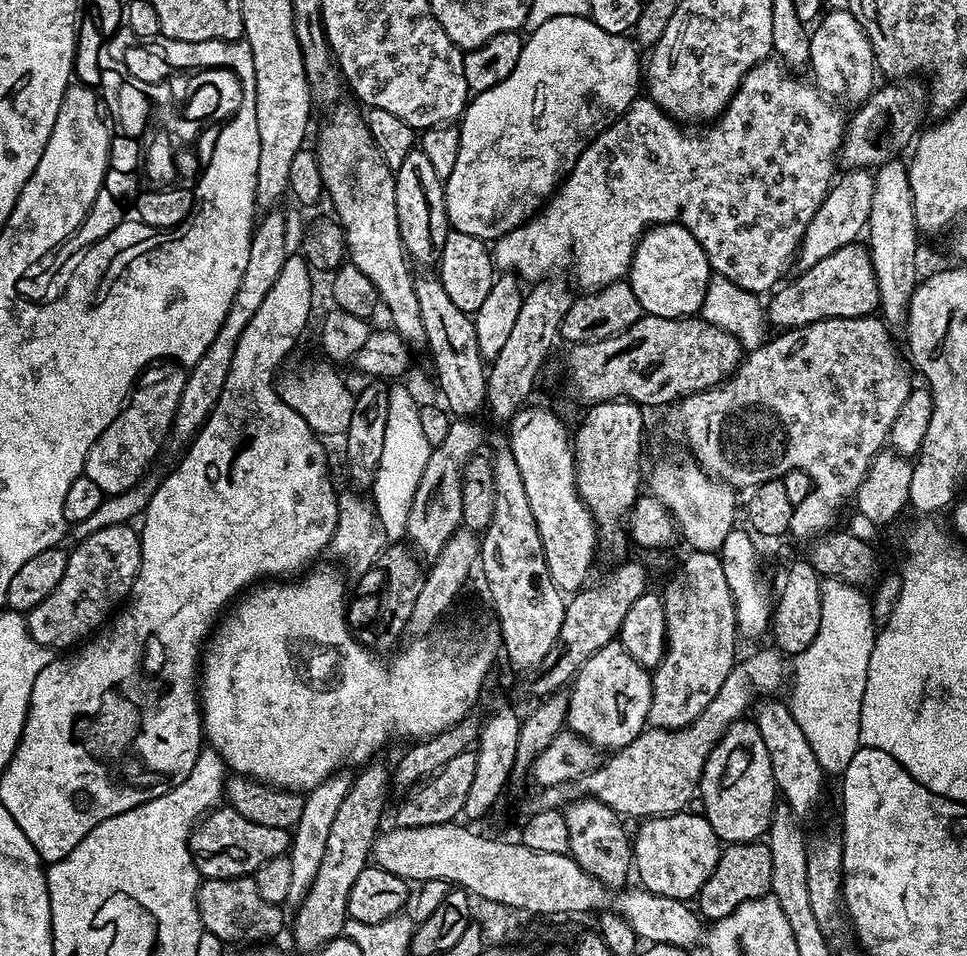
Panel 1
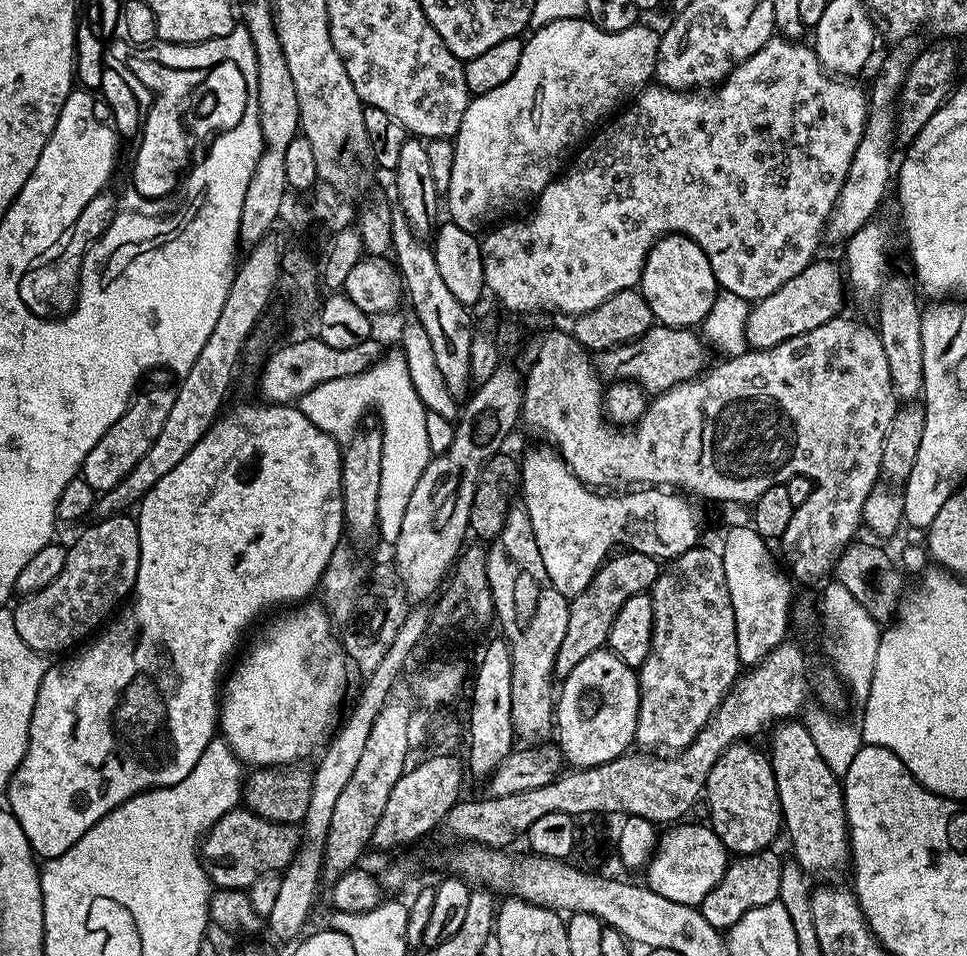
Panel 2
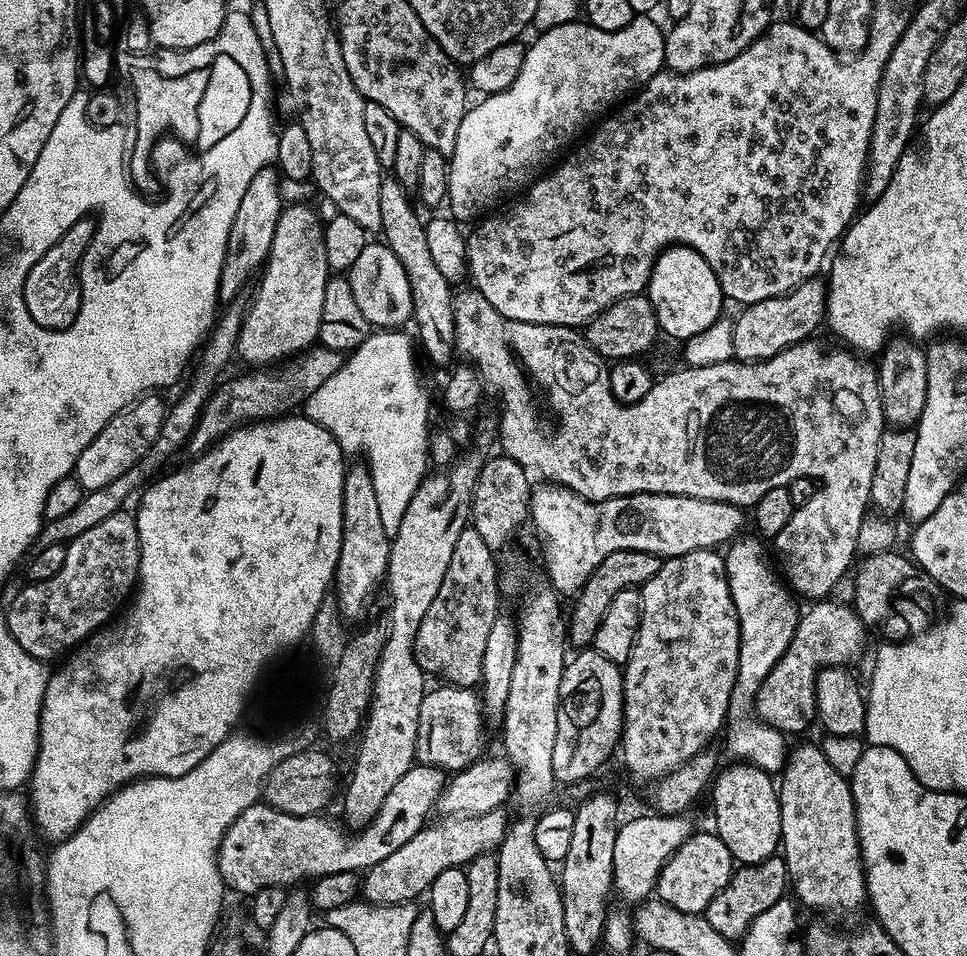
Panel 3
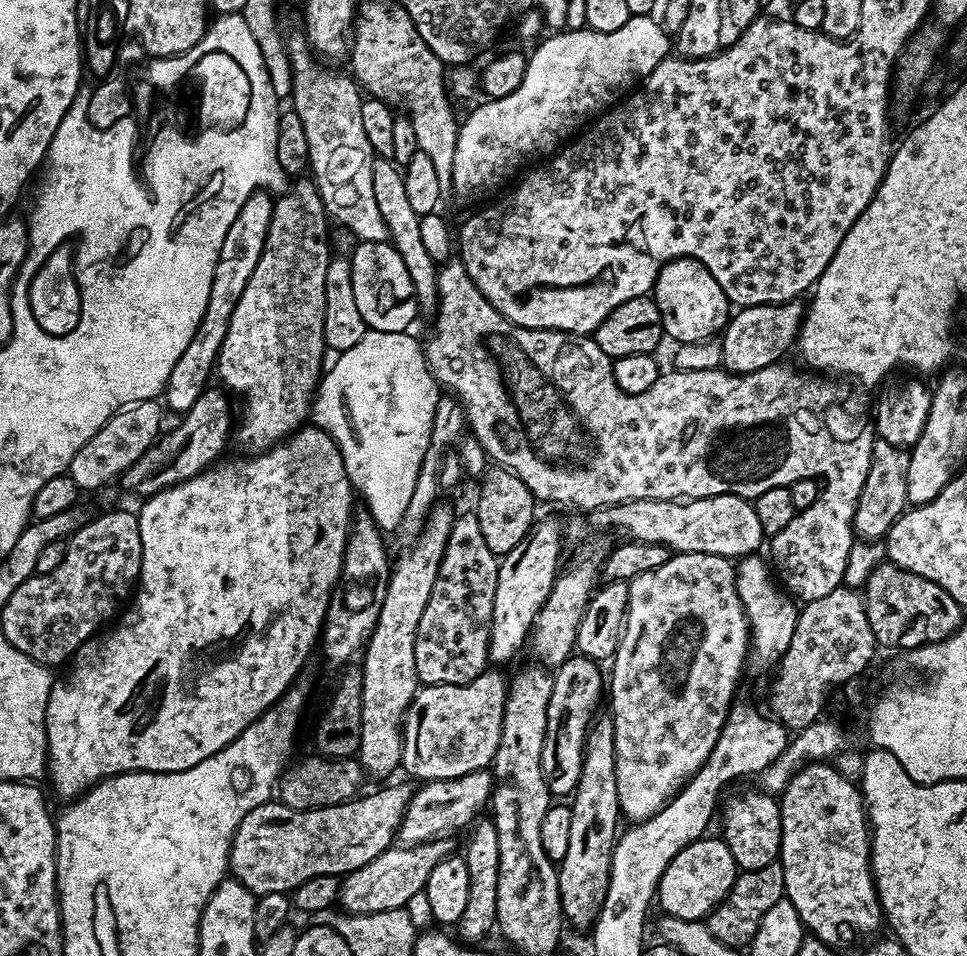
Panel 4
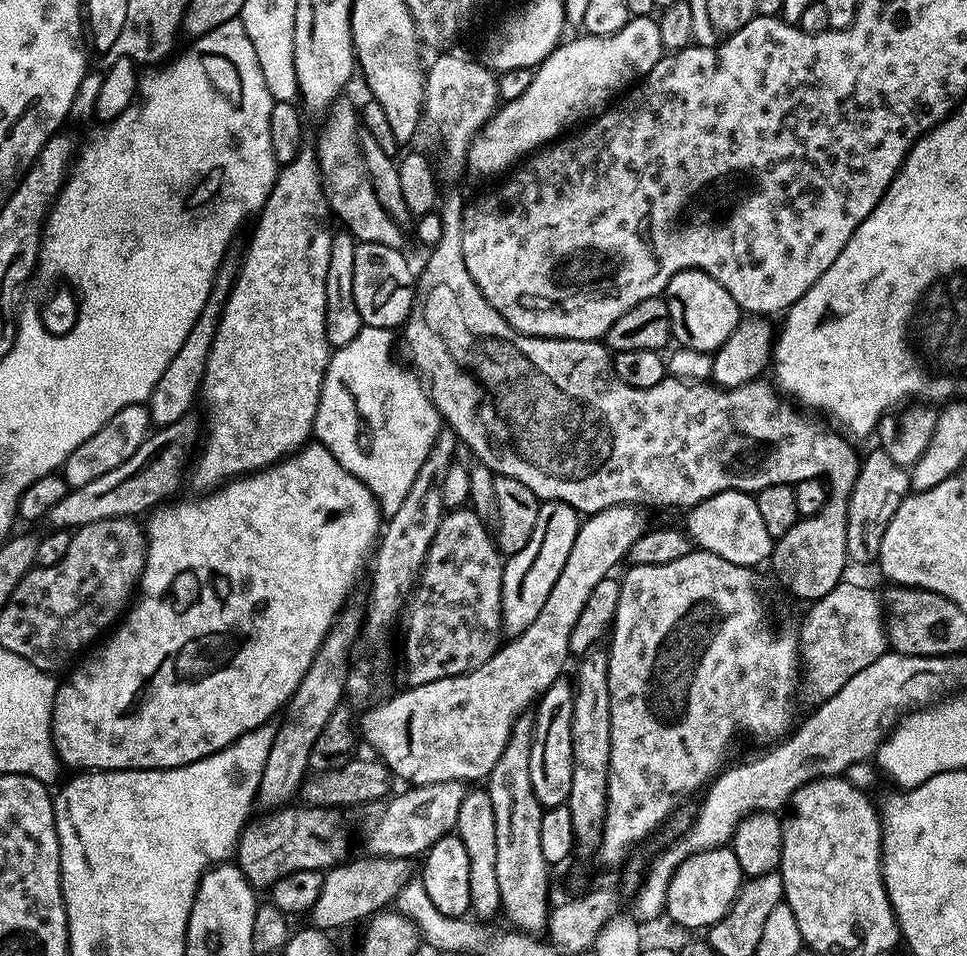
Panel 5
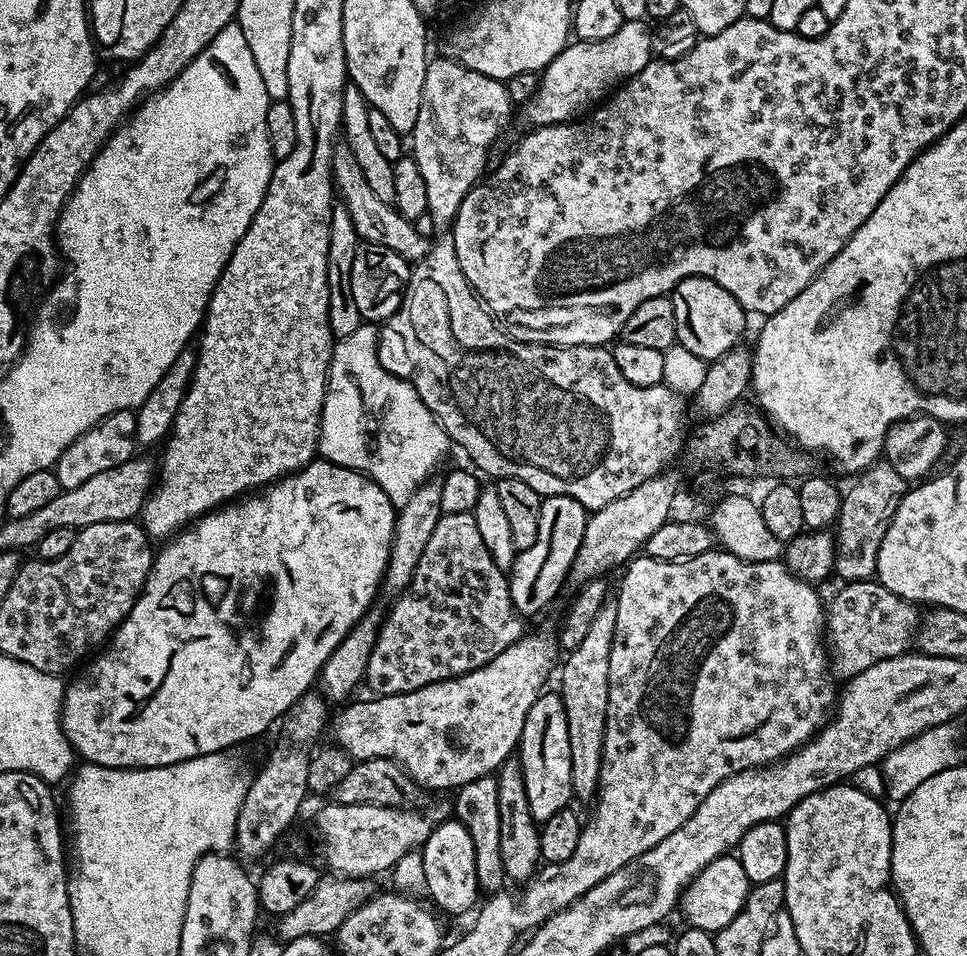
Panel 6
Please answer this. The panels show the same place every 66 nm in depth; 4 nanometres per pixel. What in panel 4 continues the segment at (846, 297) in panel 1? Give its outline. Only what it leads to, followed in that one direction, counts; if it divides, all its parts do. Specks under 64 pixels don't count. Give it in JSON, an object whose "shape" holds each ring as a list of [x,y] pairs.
{"shape":[[[799,299],[787,300],[784,304],[759,304],[739,311],[725,324],[719,337],[723,367],[740,376],[754,370],[762,370],[771,364],[779,364],[788,351],[793,351],[800,334],[800,324],[804,320],[805,305]]]}

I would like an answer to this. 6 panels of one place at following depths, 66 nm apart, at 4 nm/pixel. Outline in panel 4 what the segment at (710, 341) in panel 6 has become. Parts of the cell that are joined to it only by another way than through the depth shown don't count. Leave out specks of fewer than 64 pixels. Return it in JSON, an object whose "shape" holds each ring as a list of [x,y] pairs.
{"shape":[[[688,256],[664,265],[654,285],[654,299],[662,314],[664,335],[669,341],[676,340],[677,345],[713,339],[723,333],[730,319],[728,295],[702,262],[691,260]]]}

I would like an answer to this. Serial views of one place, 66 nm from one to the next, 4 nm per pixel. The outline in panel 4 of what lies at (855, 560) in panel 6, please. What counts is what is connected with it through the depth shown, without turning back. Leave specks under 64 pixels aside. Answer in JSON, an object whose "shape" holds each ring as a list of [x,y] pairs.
{"shape":[[[876,438],[872,441],[870,474],[858,494],[857,512],[854,514],[855,535],[861,541],[883,541],[898,517],[903,516],[908,503],[908,475],[910,455],[905,449],[890,446],[890,442]]]}

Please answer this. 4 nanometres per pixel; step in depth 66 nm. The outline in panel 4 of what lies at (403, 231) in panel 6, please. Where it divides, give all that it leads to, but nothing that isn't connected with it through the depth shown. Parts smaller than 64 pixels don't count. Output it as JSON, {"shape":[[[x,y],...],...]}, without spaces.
{"shape":[[[301,31],[288,34],[284,43],[293,76],[290,104],[305,127],[308,168],[324,208],[335,223],[349,229],[359,241],[386,242],[388,231],[375,203],[373,162],[376,155],[363,129],[361,102],[364,98],[359,85],[347,73],[344,75],[324,64],[320,66]]]}

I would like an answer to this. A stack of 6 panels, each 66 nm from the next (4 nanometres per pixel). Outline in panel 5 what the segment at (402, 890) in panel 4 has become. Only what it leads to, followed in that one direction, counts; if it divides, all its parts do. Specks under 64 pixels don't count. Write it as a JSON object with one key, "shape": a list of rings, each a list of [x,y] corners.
{"shape":[[[368,856],[363,859],[353,859],[324,872],[322,890],[310,913],[311,927],[333,930],[332,928],[344,928],[347,924],[359,925],[377,912],[385,911],[410,879],[408,860],[399,860],[393,856]]]}

